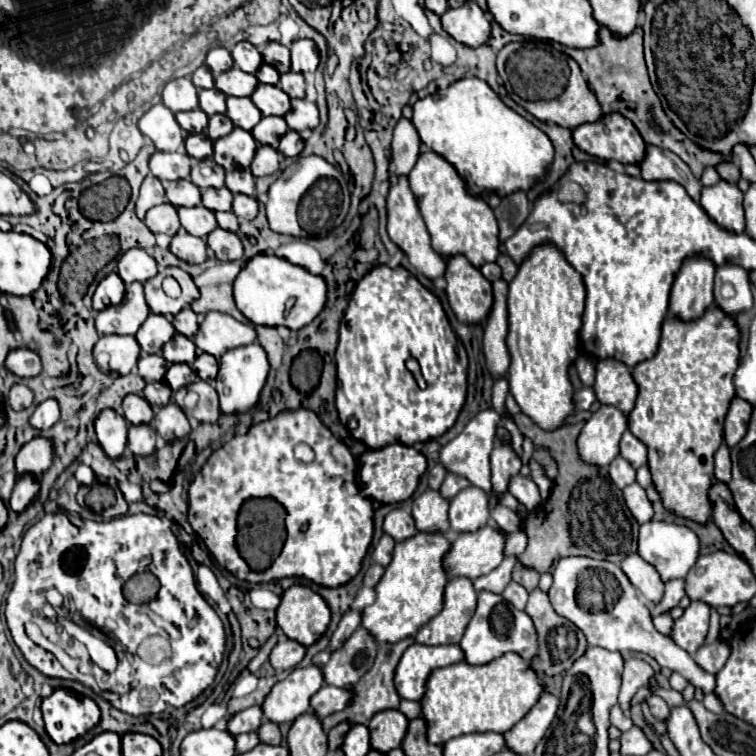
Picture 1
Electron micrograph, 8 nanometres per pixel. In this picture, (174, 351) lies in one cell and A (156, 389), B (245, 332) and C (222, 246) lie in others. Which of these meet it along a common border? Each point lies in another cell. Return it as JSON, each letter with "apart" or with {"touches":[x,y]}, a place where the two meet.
{"A":"apart","B":{"touches":[195,344]},"C":"apart"}

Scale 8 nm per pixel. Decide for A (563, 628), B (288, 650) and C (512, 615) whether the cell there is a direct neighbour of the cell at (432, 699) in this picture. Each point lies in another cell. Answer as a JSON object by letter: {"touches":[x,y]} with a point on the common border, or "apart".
{"A":{"touches":[533,670]},"B":"apart","C":{"touches":[496,658]}}

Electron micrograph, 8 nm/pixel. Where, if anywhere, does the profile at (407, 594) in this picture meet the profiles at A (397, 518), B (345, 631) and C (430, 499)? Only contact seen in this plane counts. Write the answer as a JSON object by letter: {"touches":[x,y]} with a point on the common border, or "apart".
{"A":{"touches":[408,538]},"B":{"touches":[360,618]},"C":{"touches":[433,532]}}

